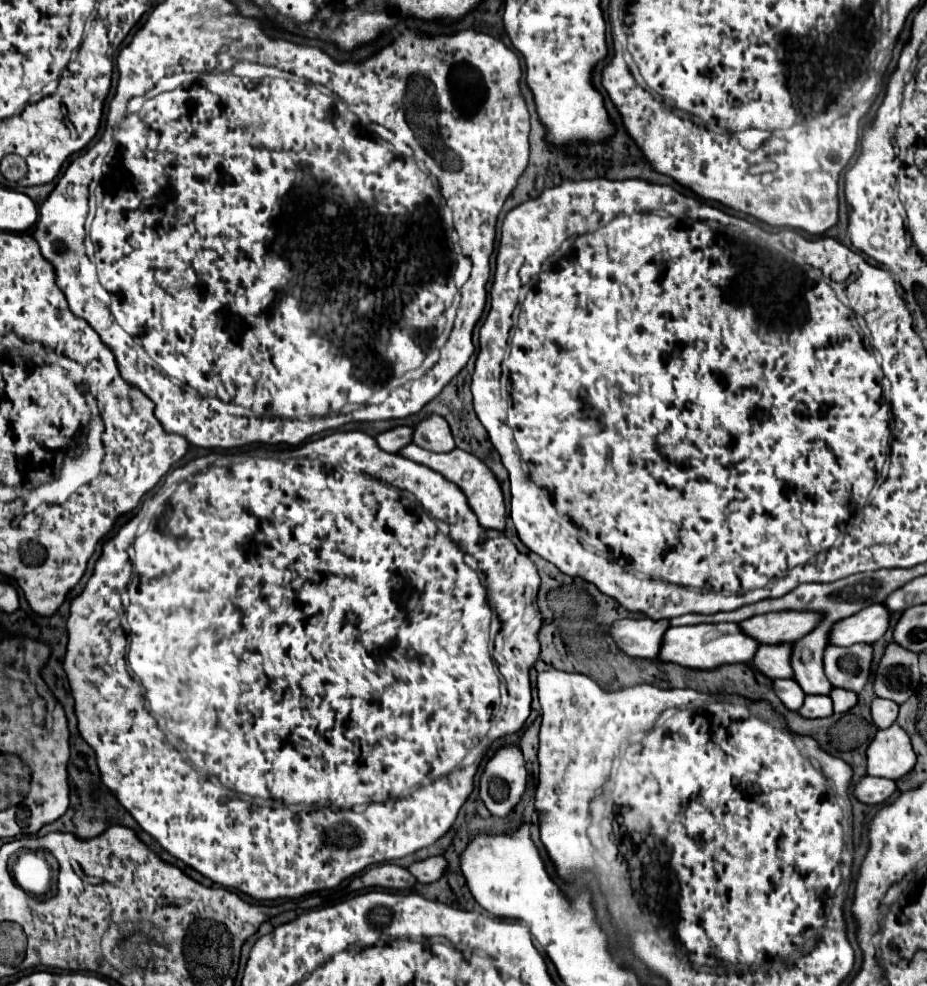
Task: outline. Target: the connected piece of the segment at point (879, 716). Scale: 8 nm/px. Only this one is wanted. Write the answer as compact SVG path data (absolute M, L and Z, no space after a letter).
M875 698L871 702L871 720L877 728L887 728L895 722L895 714L899 712L899 706L891 700L883 700L883 698Z

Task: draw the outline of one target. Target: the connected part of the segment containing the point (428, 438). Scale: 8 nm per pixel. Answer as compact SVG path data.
M437 414L427 416L413 428L413 444L431 452L451 452L455 448L447 420Z

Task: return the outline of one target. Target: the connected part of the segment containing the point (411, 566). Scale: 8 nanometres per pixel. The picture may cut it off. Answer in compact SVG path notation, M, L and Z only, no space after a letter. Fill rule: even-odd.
M333 432L319 438L311 442L311 458L245 458L243 462L227 466L207 464L203 470L197 468L201 468L201 460L190 461L167 476L167 482L173 484L159 490L159 500L167 502L163 508L155 507L160 505L155 495L142 502L137 516L105 542L103 554L97 560L95 572L83 594L71 602L71 616L67 620L69 642L63 668L75 698L79 732L97 754L103 784L115 792L123 808L131 812L137 824L171 856L183 860L205 878L225 888L235 888L255 900L301 898L319 890L331 890L341 880L359 874L367 866L399 860L431 846L453 826L459 808L473 790L473 776L490 745L498 738L522 729L529 718L529 668L539 656L537 632L543 624L537 608L541 580L533 562L519 554L505 534L483 530L475 514L471 514L471 508L467 508L467 498L463 498L463 492L455 484L447 482L427 466L379 450L375 438L365 432ZM164 510L167 510L171 532L165 528ZM435 520L457 526L459 544L455 544L449 534L443 534ZM142 525L146 530L136 537L138 526ZM131 544L135 546L133 575L127 552ZM457 546L479 562L479 570L485 574L485 588L481 586L479 574L463 562L463 552ZM126 588L130 597L127 622L131 634L129 654L123 658L125 632L121 628L121 614L124 613L121 592ZM487 602L491 602L491 608L501 622L493 642L493 654L489 652L489 622L493 614ZM127 664L137 680L131 676ZM499 672L509 694L509 704L505 708L507 715L493 715L493 708L499 704ZM357 804L363 804L365 808L351 808Z

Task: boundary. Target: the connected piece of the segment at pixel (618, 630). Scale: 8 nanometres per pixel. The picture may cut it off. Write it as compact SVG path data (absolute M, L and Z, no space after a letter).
M639 618L639 620L615 620L607 634L613 638L615 646L631 656L631 658L657 658L661 638L669 628L669 620L651 620L651 618Z

